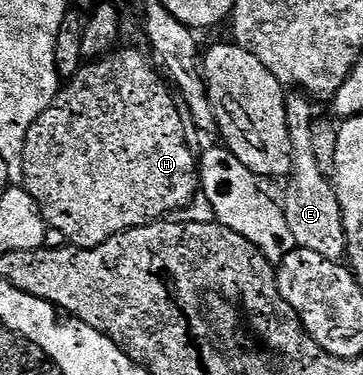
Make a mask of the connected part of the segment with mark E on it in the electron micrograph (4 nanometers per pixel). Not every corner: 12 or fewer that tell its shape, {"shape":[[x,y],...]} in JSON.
{"shape":[[287,97],[291,172],[282,197],[299,249],[347,253],[336,189],[314,157],[316,112]]}

